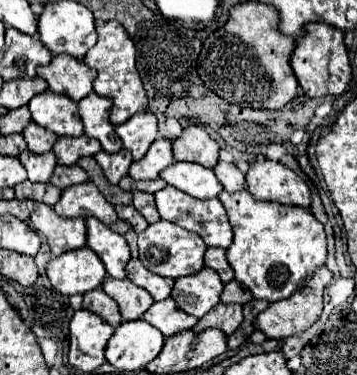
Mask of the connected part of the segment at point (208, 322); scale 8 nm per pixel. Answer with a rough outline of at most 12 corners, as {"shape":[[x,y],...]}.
{"shape":[[217,303],[193,333],[209,327],[225,335],[235,333],[243,321],[241,305]]}

